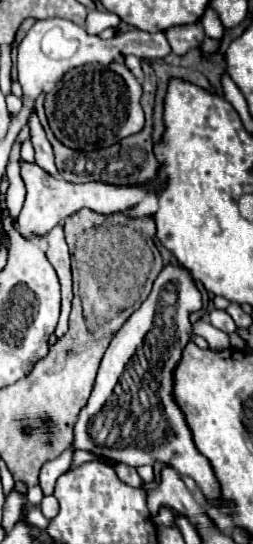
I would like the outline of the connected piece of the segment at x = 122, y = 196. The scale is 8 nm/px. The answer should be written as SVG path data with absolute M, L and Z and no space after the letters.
M22 161L22 179L26 183L26 201L18 215L18 231L24 239L48 235L56 223L60 223L64 217L84 207L98 213L116 213L116 211L132 209L150 193L164 191L164 183L166 183L162 173L156 175L154 179L148 179L148 183L138 183L136 187L112 187L110 183L68 183L60 177L56 179L48 175L36 163L24 163L24 161Z

